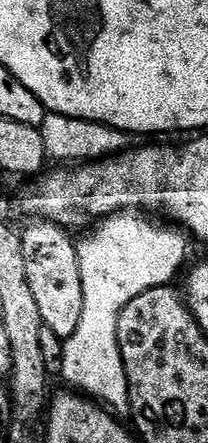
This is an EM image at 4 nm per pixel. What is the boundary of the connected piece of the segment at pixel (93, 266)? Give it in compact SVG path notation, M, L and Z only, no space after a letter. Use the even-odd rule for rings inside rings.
M140 210L116 212L99 221L78 244L84 299L82 322L78 322L78 330L64 341L59 375L64 376L69 389L117 413L127 413L130 408L128 379L120 357L118 318L138 294L171 285L188 256L189 237L179 227L167 228L164 224L155 224L151 218Z

